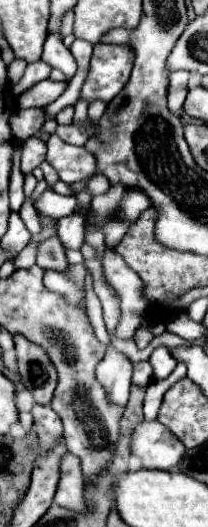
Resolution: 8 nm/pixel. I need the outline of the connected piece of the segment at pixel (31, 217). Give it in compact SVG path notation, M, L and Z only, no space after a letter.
M23 202L19 214L21 214L21 220L25 222L25 226L27 226L27 230L29 230L31 234L39 234L39 232L41 232L41 224L39 224L37 210L35 210L33 202Z

